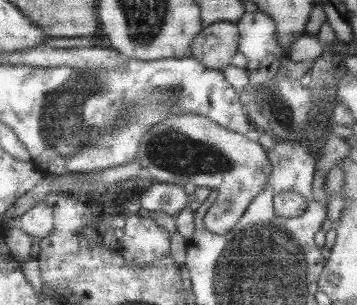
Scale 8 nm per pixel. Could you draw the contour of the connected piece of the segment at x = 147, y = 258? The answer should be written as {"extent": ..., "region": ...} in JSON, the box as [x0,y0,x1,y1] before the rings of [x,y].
{"extent":[119,213,170,264],"region":[[[145,213],[127,214],[119,249],[125,260],[151,264],[170,253],[170,233]]]}

